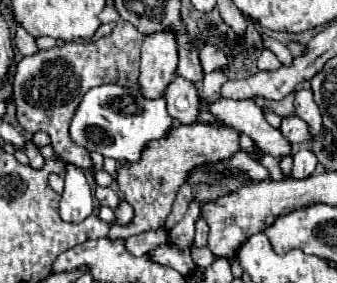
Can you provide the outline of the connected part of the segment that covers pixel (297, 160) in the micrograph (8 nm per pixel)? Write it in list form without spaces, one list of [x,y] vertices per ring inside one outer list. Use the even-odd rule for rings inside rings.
[[[301,148],[299,152],[293,154],[293,172],[291,172],[291,176],[293,178],[307,178],[307,176],[313,174],[315,166],[317,166],[317,156],[311,150]]]

